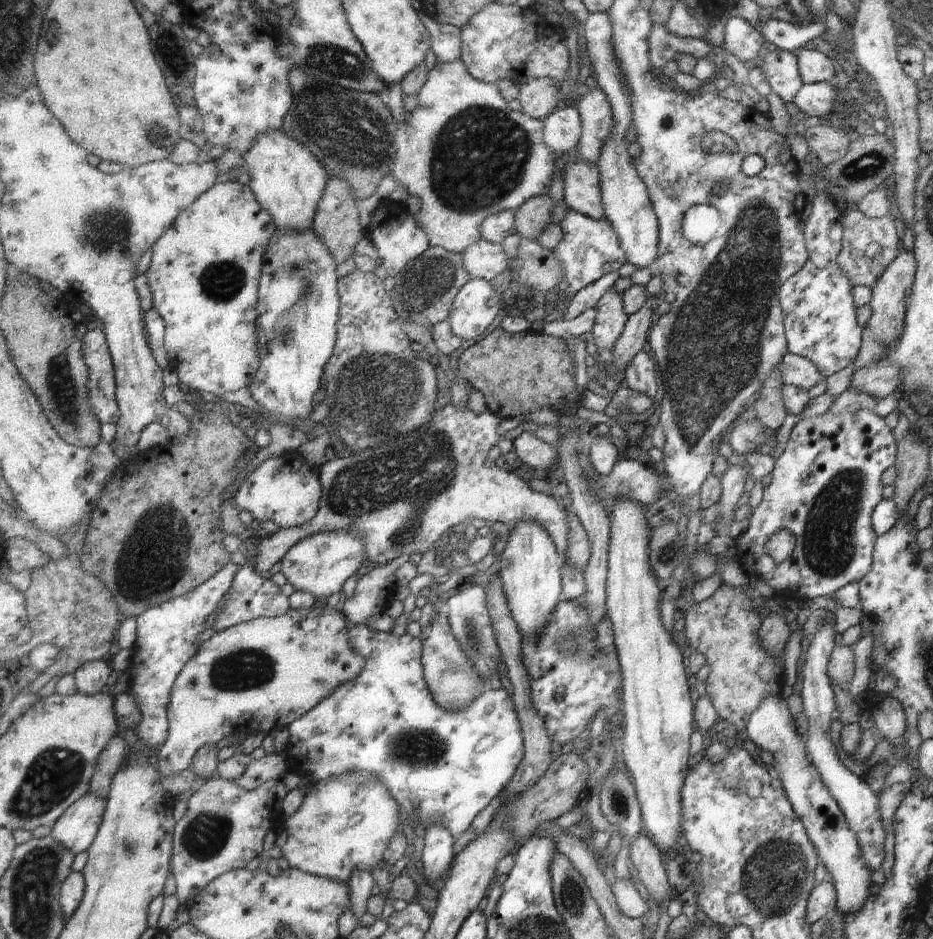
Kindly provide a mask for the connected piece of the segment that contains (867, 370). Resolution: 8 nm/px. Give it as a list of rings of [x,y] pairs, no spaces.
[[[883,362],[852,370],[849,387],[879,400],[887,395],[895,395],[894,389],[899,386],[901,379],[900,368],[895,363]]]

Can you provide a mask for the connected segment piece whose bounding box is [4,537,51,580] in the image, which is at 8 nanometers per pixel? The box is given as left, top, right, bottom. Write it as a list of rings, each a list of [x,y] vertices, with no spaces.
[[[11,537],[7,540],[4,546],[5,556],[8,564],[12,567],[14,572],[29,572],[32,580],[32,576],[37,569],[46,567],[50,562],[51,558],[48,554],[45,554],[32,540],[23,537]]]

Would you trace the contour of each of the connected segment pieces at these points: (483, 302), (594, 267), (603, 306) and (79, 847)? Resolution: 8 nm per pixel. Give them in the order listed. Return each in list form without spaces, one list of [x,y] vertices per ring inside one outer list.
[[[473,277],[458,292],[455,299],[451,316],[448,318],[453,332],[458,334],[463,340],[477,340],[481,334],[487,332],[487,328],[495,322],[495,318],[499,316],[503,304],[501,304],[501,290],[497,290],[492,282],[487,279]]]
[[[569,208],[560,225],[564,230],[564,239],[554,251],[560,263],[563,263],[566,277],[558,286],[559,299],[568,302],[579,290],[583,290],[583,287],[597,282],[605,274],[619,270],[628,263],[628,256],[623,250],[619,235],[606,218],[594,219]]]
[[[611,287],[599,299],[595,308],[595,328],[588,340],[594,342],[599,350],[613,350],[630,317],[624,309],[624,295]]]
[[[89,792],[79,798],[52,828],[51,836],[77,856],[89,851],[100,832],[108,800]]]

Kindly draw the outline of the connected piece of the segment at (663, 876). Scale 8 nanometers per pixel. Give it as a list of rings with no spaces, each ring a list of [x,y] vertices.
[[[641,833],[630,846],[629,861],[636,866],[639,880],[647,888],[650,898],[657,904],[669,896],[669,878],[665,865],[661,862],[658,846],[645,834]]]

